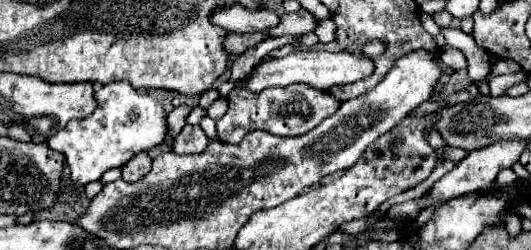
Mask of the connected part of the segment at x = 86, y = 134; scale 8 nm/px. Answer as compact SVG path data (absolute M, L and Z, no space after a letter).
M127 82L105 84L97 94L97 108L91 116L83 120L71 120L61 128L47 144L65 154L71 170L71 180L77 186L99 180L107 170L121 168L137 152L145 152L161 142L167 142L167 114L163 112L159 100L145 92L137 92Z

